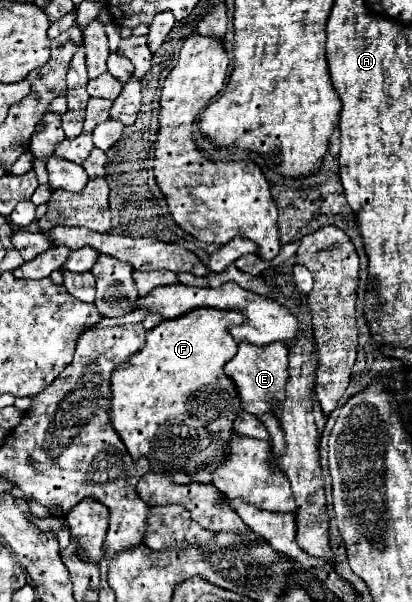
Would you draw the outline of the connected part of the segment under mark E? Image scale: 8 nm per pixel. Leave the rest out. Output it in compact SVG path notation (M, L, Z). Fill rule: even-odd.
M241 342L239 352L225 364L225 372L235 378L235 386L239 388L239 396L243 400L245 412L255 414L269 430L273 452L281 456L285 452L285 432L275 414L275 408L285 402L285 386L289 382L289 348L285 344L269 344L269 346L253 346Z

